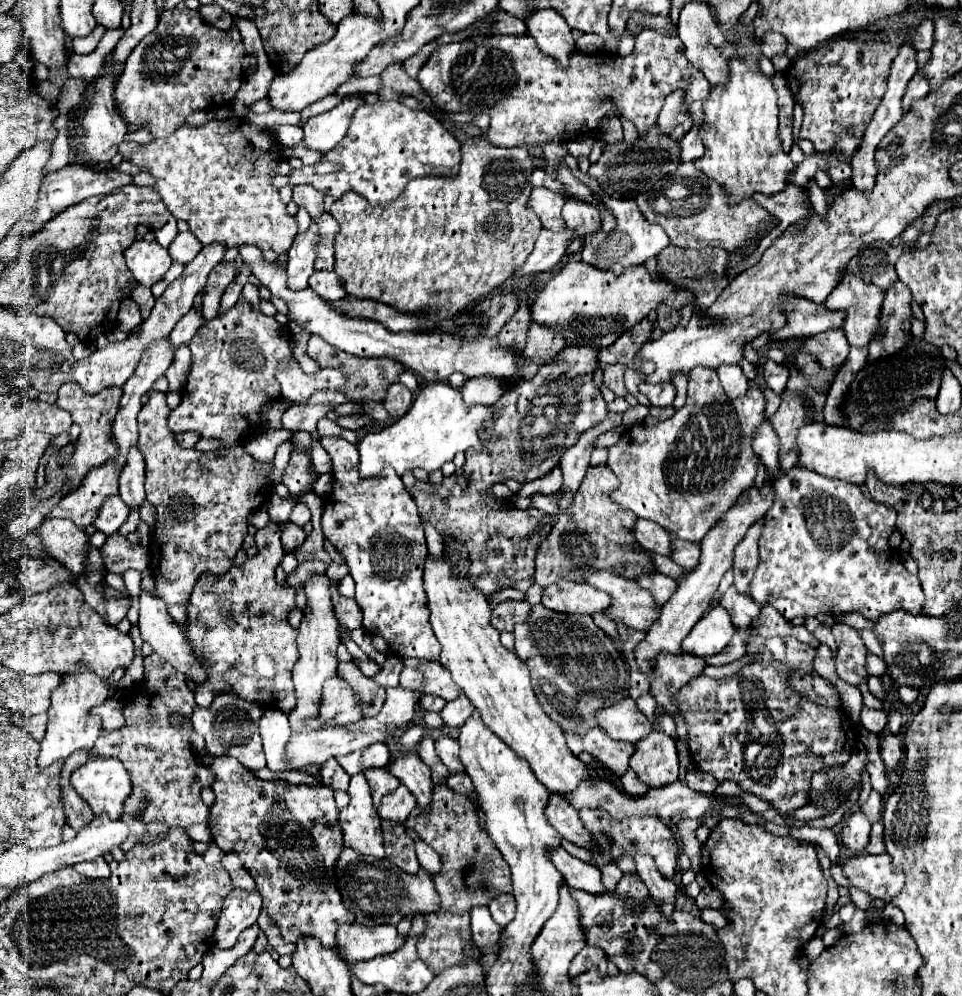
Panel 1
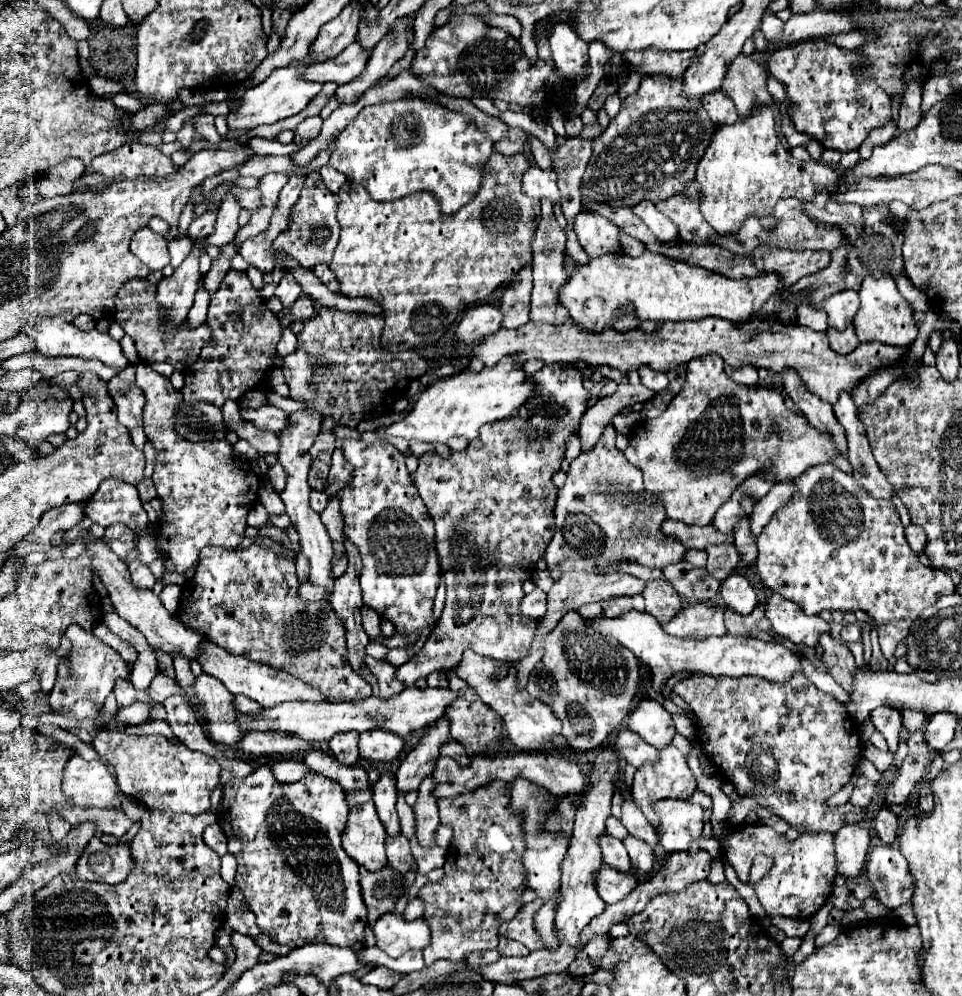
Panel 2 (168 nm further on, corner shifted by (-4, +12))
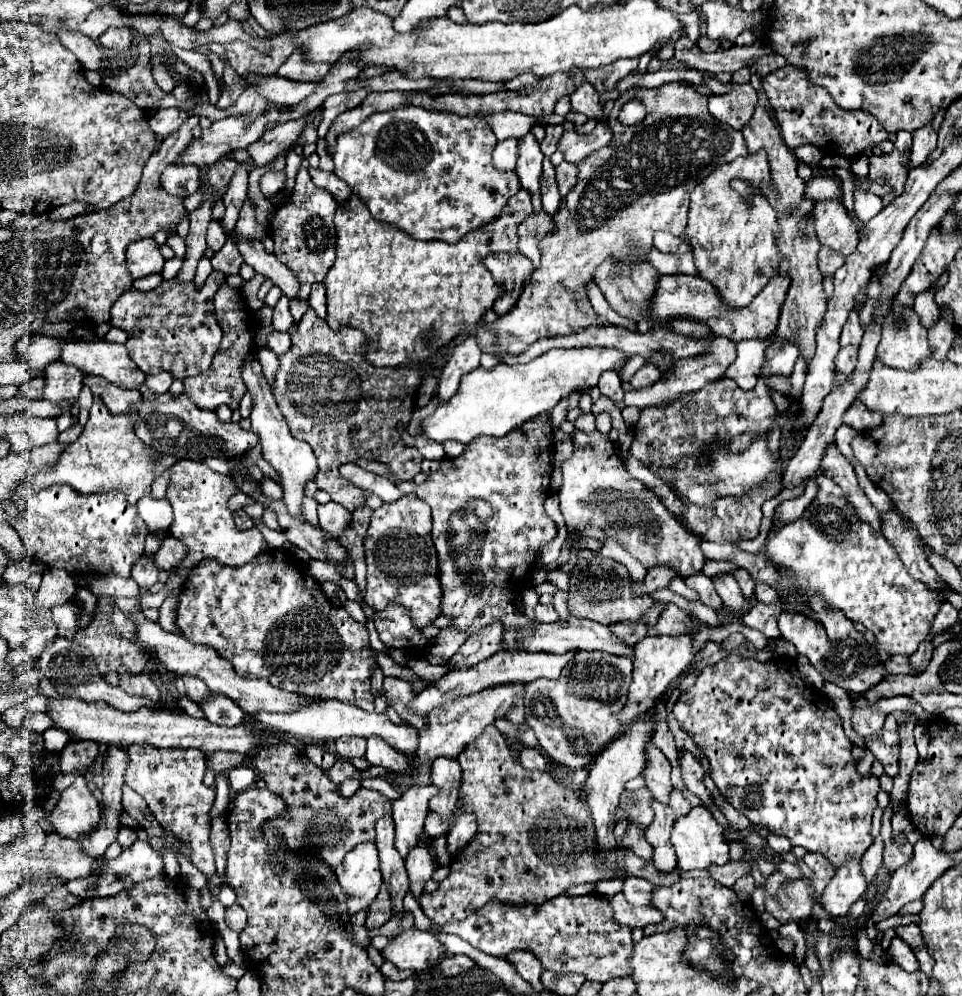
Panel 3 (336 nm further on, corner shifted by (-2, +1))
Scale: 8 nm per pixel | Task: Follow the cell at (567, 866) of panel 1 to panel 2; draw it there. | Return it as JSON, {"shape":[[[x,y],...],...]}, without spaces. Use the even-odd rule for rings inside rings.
{"shape":[[[608,865],[602,867],[602,871],[598,873],[598,895],[604,899],[604,903],[612,905],[622,901],[626,895],[630,895],[636,887],[638,887],[638,877],[636,875],[624,875]]]}

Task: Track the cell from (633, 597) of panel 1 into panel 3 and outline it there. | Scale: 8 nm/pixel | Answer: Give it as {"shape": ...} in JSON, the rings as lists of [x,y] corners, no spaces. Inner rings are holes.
{"shape":[[[662,604],[660,608],[662,608],[662,614],[656,620],[656,624],[648,628],[648,636],[650,634],[674,636],[674,634],[692,632],[692,620],[682,608],[678,608],[676,604]]]}

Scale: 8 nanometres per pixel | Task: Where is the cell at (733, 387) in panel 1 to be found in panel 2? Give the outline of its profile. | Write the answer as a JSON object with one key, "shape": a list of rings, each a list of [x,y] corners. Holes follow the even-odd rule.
{"shape":[[[726,365],[726,373],[730,375],[732,381],[748,385],[748,387],[752,387],[752,385],[758,383],[758,373],[756,373],[756,369],[752,365],[744,365],[740,369],[732,369],[730,365]]]}

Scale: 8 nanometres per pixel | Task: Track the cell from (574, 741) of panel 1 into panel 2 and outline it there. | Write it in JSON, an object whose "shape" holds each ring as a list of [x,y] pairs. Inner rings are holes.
{"shape":[[[628,729],[620,731],[614,737],[612,747],[620,757],[624,757],[634,767],[642,767],[644,763],[658,759],[658,749],[652,747],[650,743],[644,743],[644,739],[640,739],[634,731],[628,731]]]}

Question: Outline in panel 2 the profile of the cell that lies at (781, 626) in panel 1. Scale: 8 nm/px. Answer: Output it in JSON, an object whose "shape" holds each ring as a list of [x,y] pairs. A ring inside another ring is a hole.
{"shape":[[[772,593],[766,601],[766,617],[772,621],[772,629],[778,635],[788,637],[792,643],[802,643],[816,649],[820,645],[820,635],[830,633],[830,625],[818,615],[808,617],[796,603]]]}

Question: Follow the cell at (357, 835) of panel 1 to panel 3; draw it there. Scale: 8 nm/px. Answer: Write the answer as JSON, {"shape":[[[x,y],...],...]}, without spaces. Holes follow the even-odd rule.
{"shape":[[[362,842],[354,846],[334,872],[340,886],[350,894],[350,914],[366,910],[378,896],[382,884],[376,844]]]}

